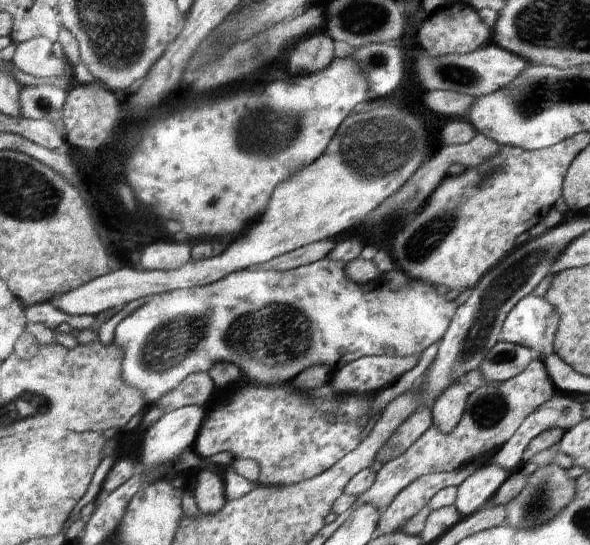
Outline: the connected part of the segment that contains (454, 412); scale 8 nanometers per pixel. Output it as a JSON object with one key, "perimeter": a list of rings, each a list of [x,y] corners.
{"perimeter":[[[453,383],[444,393],[435,400],[432,414],[433,422],[444,433],[454,430],[465,410],[467,397],[464,383]]]}

